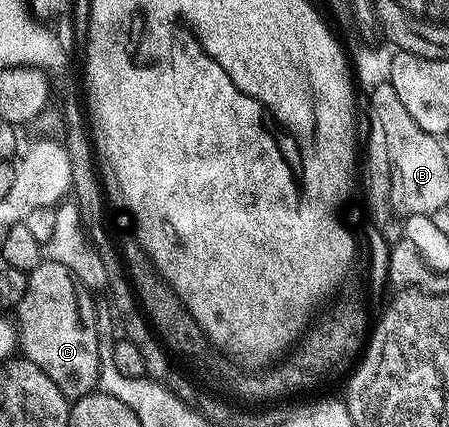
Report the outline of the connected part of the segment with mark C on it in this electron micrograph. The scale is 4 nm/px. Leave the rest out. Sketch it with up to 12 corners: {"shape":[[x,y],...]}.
{"shape":[[43,259],[16,345],[68,399],[98,389],[95,302]]}

